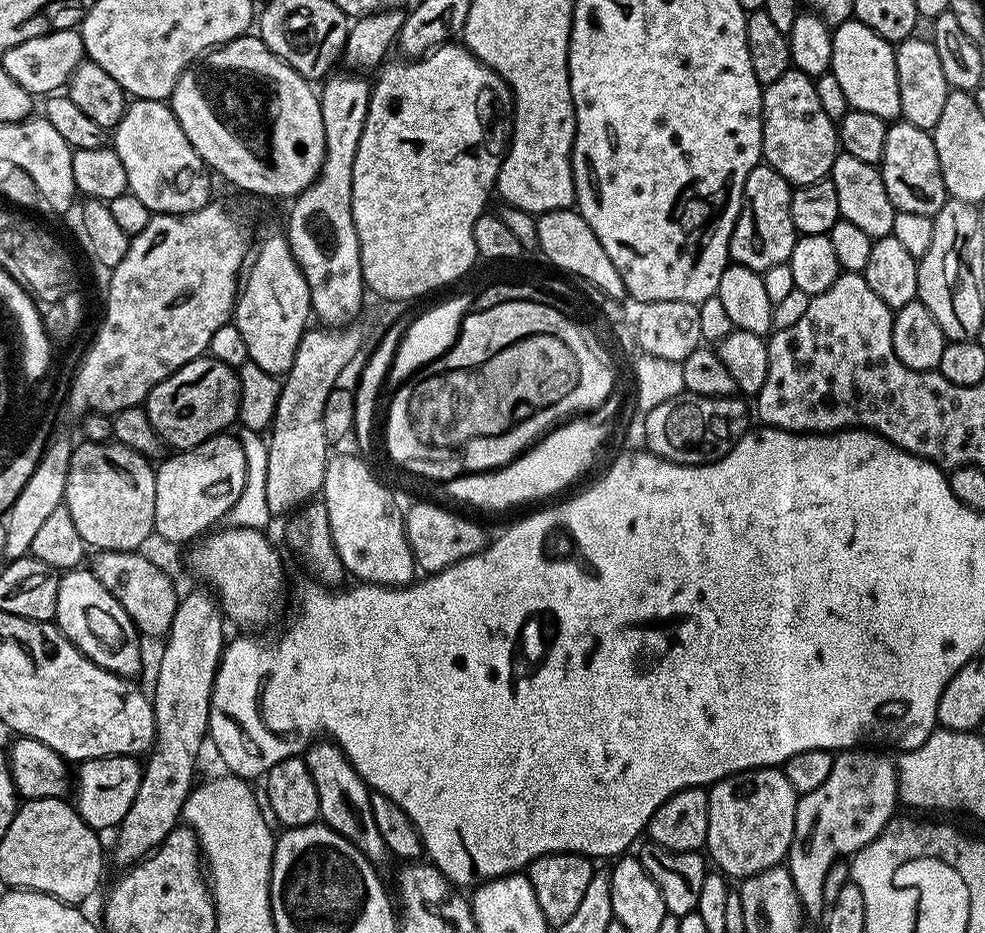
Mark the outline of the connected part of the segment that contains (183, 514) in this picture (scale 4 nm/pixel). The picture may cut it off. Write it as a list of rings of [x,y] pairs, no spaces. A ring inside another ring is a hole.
[[[228,435],[212,436],[201,444],[195,444],[193,448],[177,451],[172,454],[176,456],[158,464],[154,482],[156,534],[176,545],[184,546],[187,540],[200,535],[203,537],[209,529],[227,517],[246,482],[246,456],[243,448],[235,435]]]

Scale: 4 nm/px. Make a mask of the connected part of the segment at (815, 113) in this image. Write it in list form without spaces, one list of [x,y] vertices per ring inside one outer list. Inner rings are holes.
[[[794,67],[786,70],[778,82],[767,85],[763,89],[764,93],[764,129],[762,130],[762,153],[763,163],[768,164],[782,178],[786,178],[789,184],[799,186],[801,184],[813,184],[819,180],[825,179],[831,173],[834,162],[838,155],[838,128],[822,110],[822,102],[818,102],[818,90],[816,81],[811,76],[802,74]]]

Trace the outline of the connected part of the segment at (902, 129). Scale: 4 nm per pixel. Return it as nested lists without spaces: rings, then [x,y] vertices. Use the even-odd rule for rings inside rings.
[[[901,119],[899,122],[889,123],[886,150],[882,150],[878,167],[882,174],[882,182],[886,186],[886,194],[890,194],[890,202],[897,212],[933,217],[950,199],[942,182],[938,150],[934,150],[931,131],[914,126],[909,120]]]

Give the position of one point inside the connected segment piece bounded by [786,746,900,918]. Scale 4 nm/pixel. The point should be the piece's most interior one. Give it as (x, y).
(858, 799)

